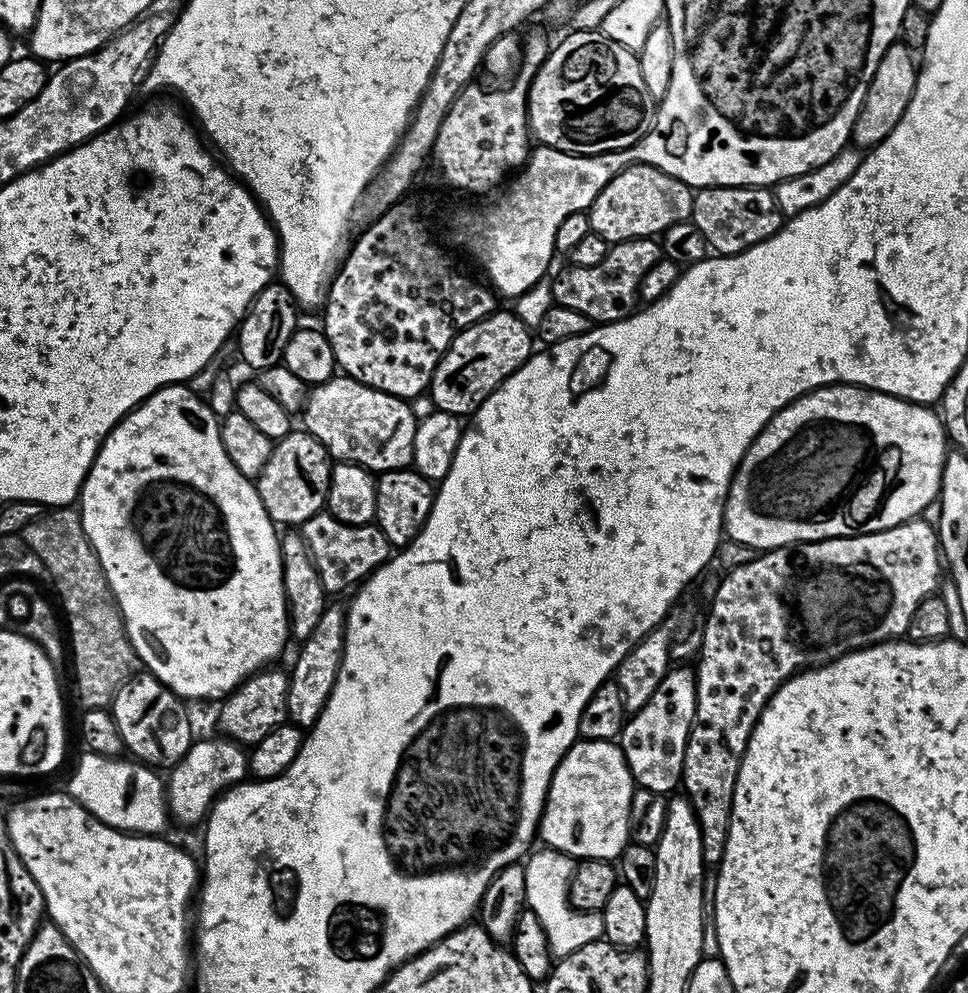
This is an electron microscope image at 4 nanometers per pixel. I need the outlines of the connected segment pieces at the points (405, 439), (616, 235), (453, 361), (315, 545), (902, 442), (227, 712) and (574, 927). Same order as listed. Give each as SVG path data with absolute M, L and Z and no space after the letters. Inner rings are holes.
M343 374L333 375L331 380L315 385L307 393L303 401L303 431L314 437L333 461L345 464L361 464L373 474L392 472L395 468L406 468L412 463L414 450L414 434L418 417L412 413L409 401L398 398L394 394L386 394L382 390L374 390L362 382Z
M638 163L619 169L615 175L597 196L591 197L586 212L589 229L607 242L656 238L670 226L685 223L691 217L693 189L678 178Z
M497 310L469 328L464 328L452 340L452 345L446 350L446 354L438 362L438 366L432 375L430 395L433 405L439 411L449 412L461 418L467 417L480 407L481 402L490 395L500 383L510 374L514 374L527 362L534 351L534 336L528 328L512 312Z
M326 510L317 512L303 523L302 535L308 543L312 561L316 563L324 591L328 594L340 592L343 588L351 589L367 580L394 552L393 545L389 544L386 534L382 534L382 530L375 522L371 524L338 522L338 518L334 518Z
M825 384L822 388L815 388L812 392L807 392L805 396L799 396L797 400L793 400L787 404L782 411L774 414L774 418L765 428L754 438L754 442L746 450L746 454L740 460L740 464L736 467L736 473L732 475L732 484L728 487L728 496L724 500L724 532L736 544L745 544L748 548L756 548L752 550L767 550L770 548L786 548L789 546L799 546L810 540L833 540L835 536L860 536L862 533L881 532L887 528L893 528L899 524L905 524L908 520L917 519L928 507L937 503L940 494L940 479L942 478L942 470L944 469L944 457L950 451L950 441L944 431L943 419L931 407L923 404L912 404L908 400L903 400L897 396L891 396L885 392L876 392L873 388L861 388L859 384Z
M265 666L252 673L223 699L218 724L225 731L227 739L241 746L262 742L270 730L288 720L288 678L289 673L277 666Z
M547 846L541 849L541 852L533 851L524 864L526 874L524 899L531 912L538 914L538 922L542 922L542 930L548 939L549 953L559 958L601 939L604 936L604 918L599 912L579 912L568 901L568 883L574 867L573 857L567 856L565 852L556 852Z

